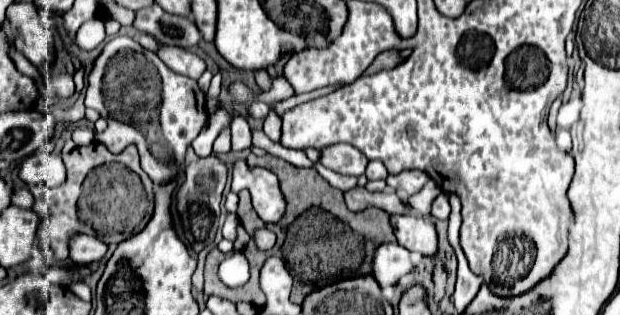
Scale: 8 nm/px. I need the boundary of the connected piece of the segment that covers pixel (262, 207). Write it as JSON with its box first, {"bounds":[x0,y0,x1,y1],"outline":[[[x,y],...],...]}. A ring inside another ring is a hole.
{"bounds":[231,160,285,222],"outline":[[[245,160],[235,162],[231,190],[249,190],[253,208],[265,222],[279,222],[285,212],[285,200],[277,176],[265,168],[249,168]]]}

